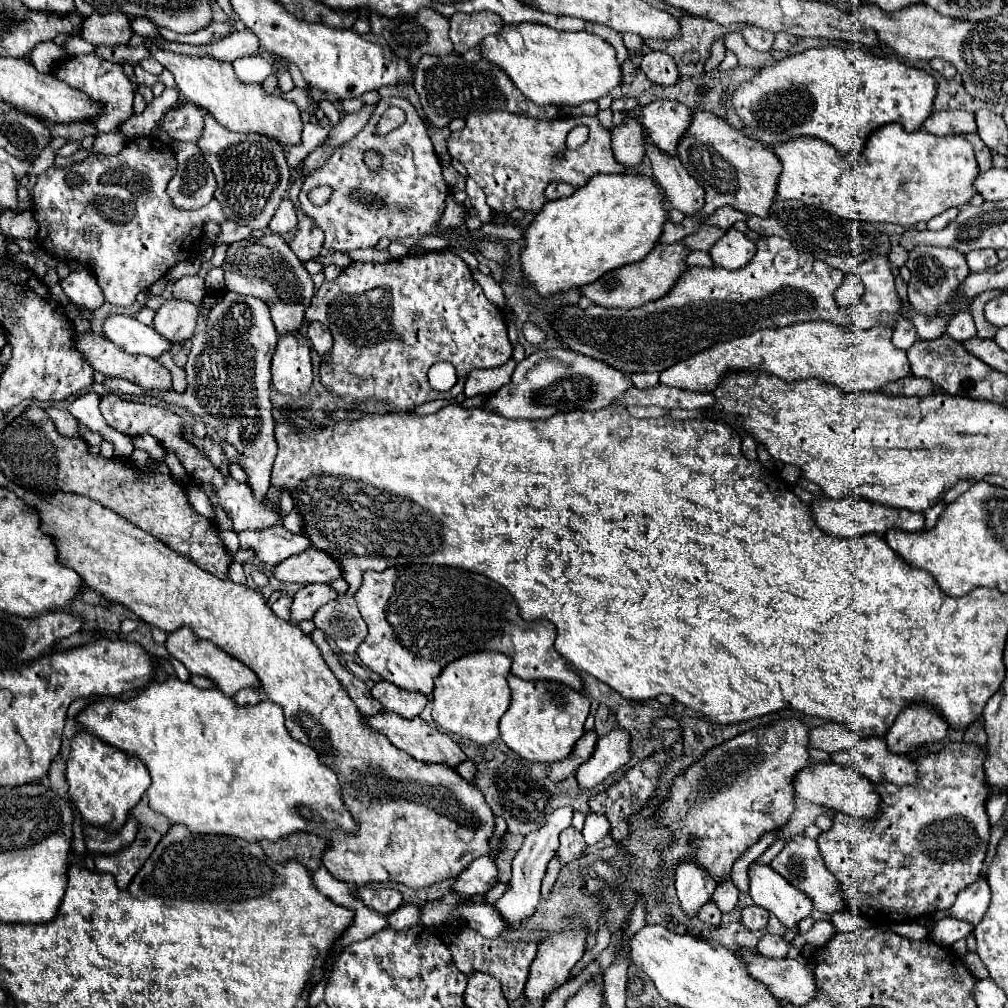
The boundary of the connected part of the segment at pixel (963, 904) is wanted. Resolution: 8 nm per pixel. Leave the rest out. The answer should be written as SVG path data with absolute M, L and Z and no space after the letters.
M979 878L975 884L971 884L971 888L963 888L963 892L959 892L959 896L951 908L947 908L943 912L936 912L935 916L926 916L926 918L937 922L942 917L951 916L951 918L977 926L981 922L981 918L985 916L987 908L989 908L989 884L987 884L987 880Z

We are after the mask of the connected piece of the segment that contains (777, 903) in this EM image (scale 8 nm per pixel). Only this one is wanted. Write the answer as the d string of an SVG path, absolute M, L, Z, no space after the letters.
M753 862L749 866L749 896L757 906L773 912L785 930L799 930L799 922L813 912L811 900L787 884L771 866Z

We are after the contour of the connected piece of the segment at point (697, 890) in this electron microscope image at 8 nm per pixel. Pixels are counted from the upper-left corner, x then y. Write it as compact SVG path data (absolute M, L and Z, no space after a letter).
M685 862L677 866L675 890L681 902L681 910L689 918L697 916L699 908L711 900L711 894L715 888L717 884L711 880L711 876L707 876L707 872L703 872L693 862Z

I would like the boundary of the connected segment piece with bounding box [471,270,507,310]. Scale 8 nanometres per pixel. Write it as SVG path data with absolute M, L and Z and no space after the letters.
M471 270L471 274L473 274L473 280L483 288L485 296L487 296L495 306L499 306L501 310L507 310L507 304L505 304L505 296L503 296L501 286L499 286L491 276L485 276L485 274L481 274L479 270Z

